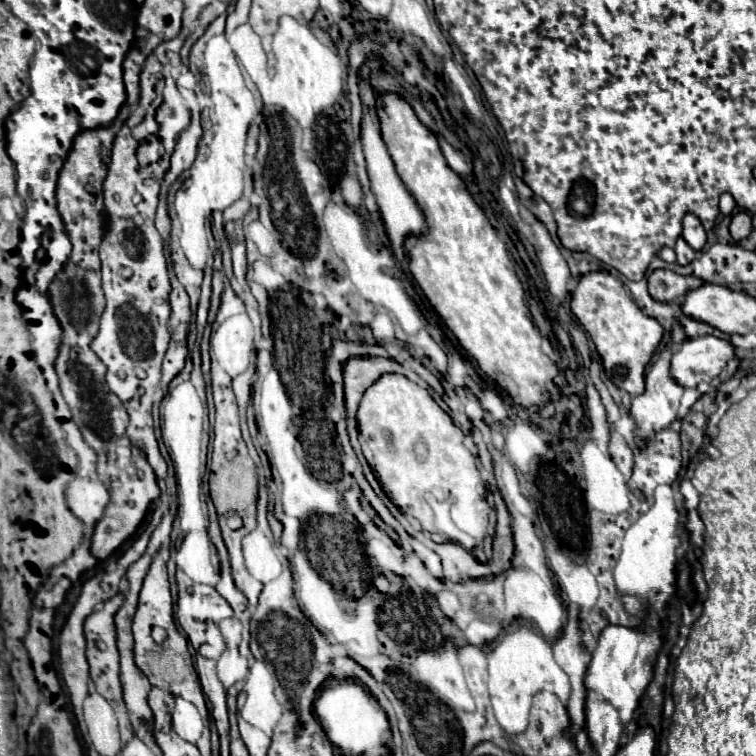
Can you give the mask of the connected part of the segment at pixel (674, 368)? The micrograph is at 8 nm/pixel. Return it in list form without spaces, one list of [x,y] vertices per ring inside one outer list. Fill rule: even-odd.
[[[717,336],[691,338],[681,342],[671,358],[671,376],[685,388],[709,382],[721,374],[729,360],[735,358],[733,344]]]

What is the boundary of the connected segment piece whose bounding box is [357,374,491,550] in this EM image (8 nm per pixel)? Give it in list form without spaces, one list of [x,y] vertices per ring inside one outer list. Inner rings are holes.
[[[385,374],[365,392],[359,412],[357,412],[357,418],[359,418],[359,432],[361,432],[361,438],[365,444],[367,460],[371,464],[377,480],[391,492],[395,506],[403,514],[419,520],[423,530],[439,532],[435,526],[429,496],[435,498],[437,502],[449,502],[453,508],[451,520],[457,526],[457,530],[463,532],[463,534],[459,534],[461,544],[465,544],[467,550],[471,550],[475,546],[483,546],[483,542],[487,538],[489,512],[491,512],[491,508],[485,500],[487,488],[481,482],[475,456],[463,446],[463,432],[453,424],[451,416],[439,408],[439,404],[429,396],[429,392],[401,374]]]

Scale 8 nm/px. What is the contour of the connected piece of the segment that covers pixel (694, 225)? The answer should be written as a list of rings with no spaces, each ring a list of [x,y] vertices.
[[[687,214],[683,218],[683,238],[695,252],[699,252],[705,246],[705,230],[699,218],[695,218],[695,214]]]

